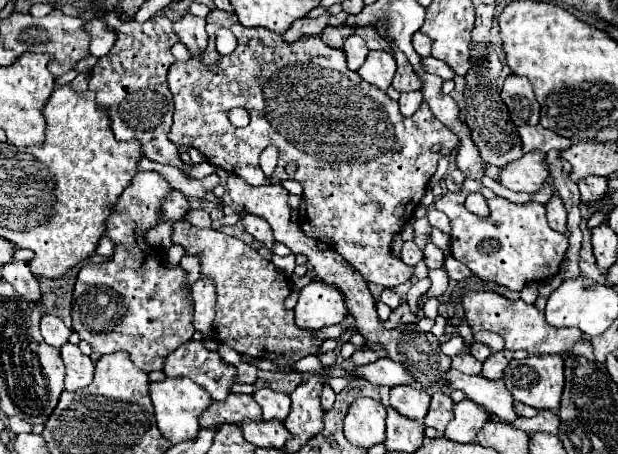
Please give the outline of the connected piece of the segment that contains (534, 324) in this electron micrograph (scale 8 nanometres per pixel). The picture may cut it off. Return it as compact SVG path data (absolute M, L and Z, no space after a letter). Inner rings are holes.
M466 292L462 296L462 306L466 310L466 318L470 328L476 332L480 328L492 330L500 334L506 342L508 350L526 350L530 354L568 354L572 344L580 342L584 334L576 328L554 328L546 322L544 314L538 312L532 304L524 304L522 300L508 300L494 292Z

